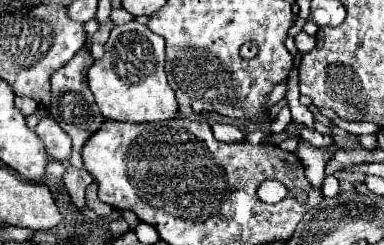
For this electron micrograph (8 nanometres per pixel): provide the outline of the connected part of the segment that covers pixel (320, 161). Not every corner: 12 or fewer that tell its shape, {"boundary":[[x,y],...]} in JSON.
{"boundary":[[298,145],[306,177],[316,189],[322,187],[330,151]]}

